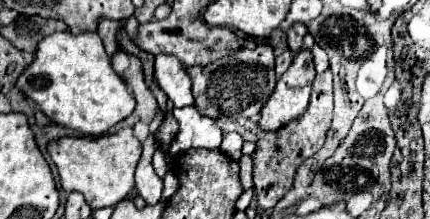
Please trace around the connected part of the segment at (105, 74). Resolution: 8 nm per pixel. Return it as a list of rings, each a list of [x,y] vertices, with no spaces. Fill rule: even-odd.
[[[64,31],[44,37],[36,49],[34,61],[20,73],[16,85],[46,117],[62,127],[80,131],[82,135],[106,133],[136,107],[124,79],[112,69],[98,33],[72,35]]]

